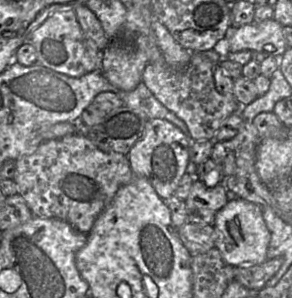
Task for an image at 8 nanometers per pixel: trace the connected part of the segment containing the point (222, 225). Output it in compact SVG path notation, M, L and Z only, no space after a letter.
M237 198L227 200L226 205L215 214L213 227L216 232L215 248L223 261L231 266L254 266L267 260L270 231L263 218L261 206Z

